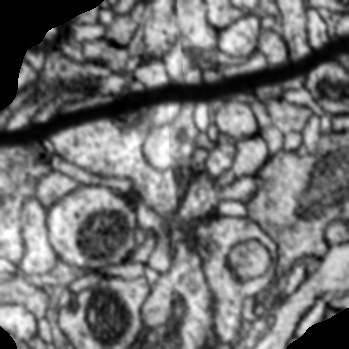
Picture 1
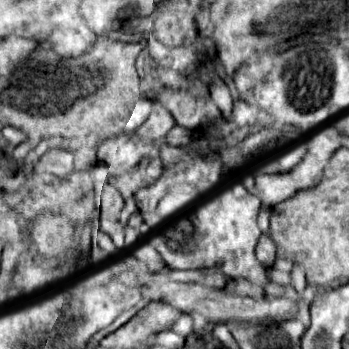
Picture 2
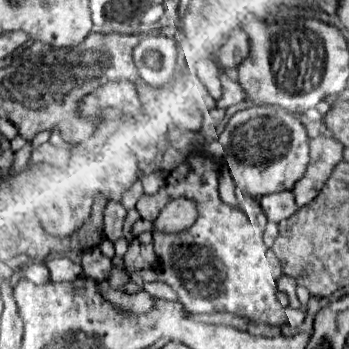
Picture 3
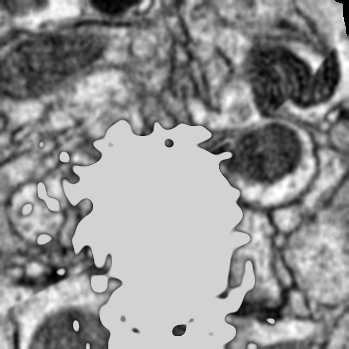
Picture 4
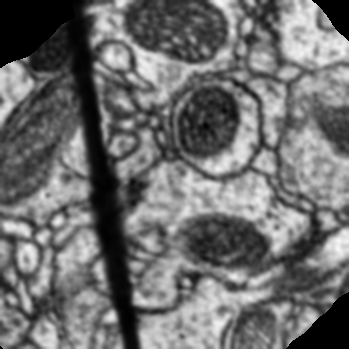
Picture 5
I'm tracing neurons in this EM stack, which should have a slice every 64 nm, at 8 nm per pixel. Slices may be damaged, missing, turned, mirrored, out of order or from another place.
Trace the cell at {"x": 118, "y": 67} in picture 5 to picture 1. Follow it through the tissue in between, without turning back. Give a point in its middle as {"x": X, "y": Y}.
{"x": 156, "y": 311}

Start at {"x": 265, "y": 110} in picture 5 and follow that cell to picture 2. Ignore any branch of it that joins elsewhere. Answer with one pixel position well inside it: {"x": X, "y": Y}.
{"x": 324, "y": 141}

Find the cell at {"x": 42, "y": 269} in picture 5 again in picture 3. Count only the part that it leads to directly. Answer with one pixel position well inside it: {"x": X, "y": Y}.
{"x": 21, "y": 162}

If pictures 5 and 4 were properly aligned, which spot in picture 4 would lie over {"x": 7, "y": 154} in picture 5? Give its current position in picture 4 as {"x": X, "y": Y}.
{"x": 19, "y": 52}

